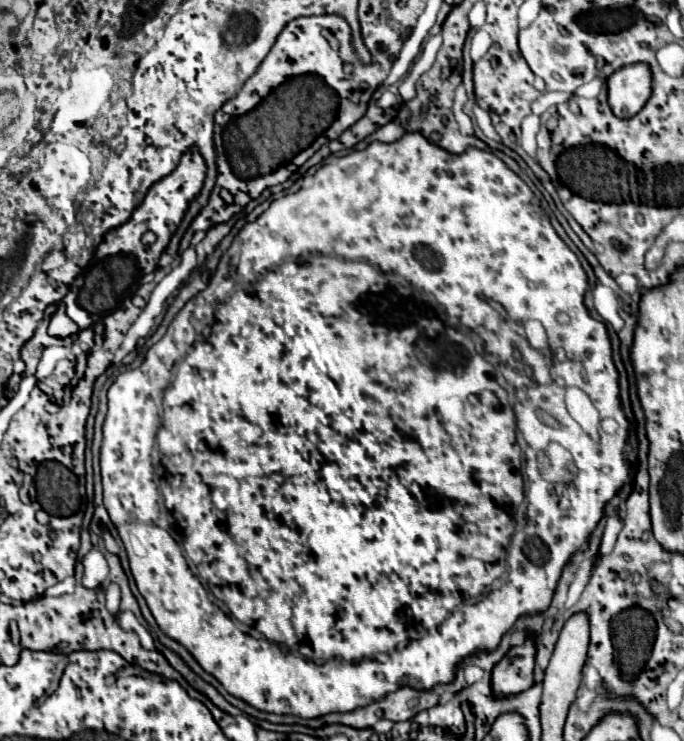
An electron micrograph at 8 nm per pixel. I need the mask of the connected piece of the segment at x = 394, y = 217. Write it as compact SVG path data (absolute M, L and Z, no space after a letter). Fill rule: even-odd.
M408 132L408 134L404 134L404 136L402 136L402 138L400 138L400 140L398 140L398 142L392 142L392 144L378 144L378 142L372 142L372 144L370 144L370 146L368 146L368 148L366 148L366 150L356 150L356 152L350 152L350 154L346 154L346 156L342 156L342 158L334 158L334 160L332 160L332 162L330 162L330 164L326 164L326 166L322 166L322 168L320 168L320 170L318 170L318 172L316 172L316 174L314 174L314 182L312 182L312 186L308 186L308 188L300 188L300 190L298 190L298 192L296 192L296 194L288 194L288 196L282 196L282 198L278 198L278 200L274 200L274 202L272 202L272 204L270 204L270 208L268 208L268 210L266 210L266 212L264 212L264 214L262 214L262 216L258 216L258 220L254 220L254 222L252 222L252 224L246 224L246 226L244 226L244 228L242 228L242 230L240 230L240 234L238 234L238 236L236 236L236 238L234 238L234 242L232 242L232 246L230 246L230 248L228 248L228 252L226 252L226 254L224 254L224 256L222 256L222 260L220 260L220 264L218 264L218 268L216 268L216 272L214 272L214 276L212 276L212 278L210 278L210 284L208 284L208 288L206 288L206 290L202 290L202 292L200 292L200 294L196 294L196 296L194 296L194 298L192 298L192 300L189 300L189 301L188 301L188 304L186 304L186 306L184 306L184 308L182 308L182 310L180 310L180 312L178 312L178 314L176 314L176 318L174 318L174 320L172 320L172 324L170 324L170 326L168 326L168 332L166 332L166 334L164 334L164 338L162 338L162 340L159 340L159 342L157 342L157 343L156 343L156 344L154 344L154 345L153 345L153 346L151 346L151 347L150 347L150 348L149 348L149 349L148 349L148 351L147 351L147 352L146 352L146 355L145 355L145 360L144 360L144 364L142 364L142 366L140 366L140 368L136 368L136 370L128 370L128 372L124 372L124 374L120 374L120 376L118 376L118 378L116 378L116 382L114 382L114 384L112 384L112 386L110 386L110 390L108 390L108 414L106 414L106 420L104 420L104 440L102 440L102 450L100 450L100 466L102 466L102 484L104 484L104 506L106 506L106 510L108 510L108 514L110 514L110 520L112 520L112 522L114 522L114 524L116 524L116 530L118 530L118 534L120 534L120 538L122 538L122 542L124 542L124 548L126 548L126 554L128 554L128 560L130 560L130 570L132 570L132 576L134 576L134 580L136 580L136 586L138 586L138 590L140 590L140 594L142 594L142 596L144 596L144 600L146 600L146 604L148 604L148 608L150 608L150 612L152 612L152 616L154 616L154 618L156 618L156 622L158 622L158 626L160 626L160 630L162 630L162 632L164 632L164 634L168 634L168 636L170 636L170 638L174 638L174 640L176 640L176 642L180 642L180 644L184 644L184 646L186 646L186 648L188 648L188 650L190 650L190 652L192 652L192 656L194 656L194 658L196 658L196 660L198 660L198 664L200 664L200 666L202 666L202 668L204 668L204 670L206 670L206 672L208 672L208 674L212 674L212 676L214 676L214 678L216 678L216 680L218 680L218 682L220 682L220 684L222 684L222 686L224 686L224 688L226 688L226 692L228 692L228 694L232 694L232 696L236 696L236 698L240 698L240 700L244 700L244 702L248 702L248 704L250 704L250 706L254 706L254 708L258 708L258 710L264 710L264 712L274 712L274 714L294 714L294 716L300 716L300 718L316 718L316 716L322 716L322 714L326 714L326 712L350 712L350 708L362 708L362 704L370 704L370 700L380 700L380 698L382 698L382 696L384 696L384 694L386 694L386 692L394 692L394 688L400 688L400 686L406 686L406 684L410 684L410 686L412 686L412 688L414 688L414 686L416 686L416 688L432 688L432 686L434 686L434 684L440 684L440 682L450 682L450 680L452 680L452 678L454 678L454 672L456 672L456 664L458 664L458 662L460 662L460 660L462 660L462 658L466 658L466 656L470 656L470 654L474 654L474 652L486 652L486 650L490 650L490 648L496 648L496 646L498 646L498 640L500 640L500 638L502 638L502 636L504 636L504 634L506 634L506 632L508 632L508 630L510 630L510 628L512 628L512 624L514 624L514 622L516 622L516 618L518 618L518 616L522 616L522 614L530 614L530 612L542 612L542 610L546 610L546 608L548 608L548 606L550 606L550 600L552 600L552 596L554 596L554 588L556 588L556 584L558 584L558 580L560 580L560 574L562 574L562 568L564 568L564 566L566 566L566 562L568 562L568 558L570 558L570 556L572 556L572 554L574 554L574 552L578 552L578 550L584 550L584 548L586 548L586 546L588 546L588 544L586 544L586 542L588 542L588 536L590 536L590 534L592 534L592 530L594 530L594 528L596 528L596 524L598 524L598 520L600 520L600 518L602 518L602 510L604 510L604 506L606 506L606 502L608 502L608 500L610 500L610 498L614 498L614 496L616 496L616 492L618 492L618 490L620 490L620 486L622 486L622 484L624 484L624 482L626 482L626 480L628 480L628 472L630 472L630 466L628 466L628 460L626 460L626 456L624 456L624 446L626 446L626 438L628 438L628 426L630 426L630 424L628 424L628 420L626 420L626 416L624 416L624 412L622 412L622 406L620 406L620 398L618 398L618 370L616 370L616 366L614 366L614 362L612 362L612 350L610 350L610 338L608 338L608 332L606 332L606 326L604 326L604 324L602 324L602 322L598 322L598 320L594 320L594 318L592 318L592 316L590 316L590 314L588 314L588 310L586 310L586 306L584 306L584 294L586 294L586 288L588 288L588 280L586 280L586 272L584 272L584 270L582 270L582 266L580 266L580 262L578 262L578 258L576 258L576 254L574 254L574 252L572 252L572 250L570 250L570 248L568 248L568 246L566 246L566 244L564 244L564 242L562 242L562 240L560 240L560 238L558 238L558 234L556 234L556 230L554 230L554 228L552 228L552 224L550 224L550 220L548 220L548 216L546 216L546 212L544 212L544 210L542 210L542 208L540 208L540 202L538 202L538 200L536 200L536 196L534 196L534 194L532 194L532 190L530 190L530 188L528 188L528 186L526 186L526 182L522 182L522 180L520 180L520 178L518 178L518 176L516 176L516 174L514 174L514 172L512 172L512 170L510 170L510 168L508 168L508 166L506 166L506 164L504 164L504 162L502 162L502 160L500 160L500 158L498 158L498 156L494 156L494 154L490 154L490 152L484 152L484 150L478 150L478 148L468 148L468 150L466 150L466 152L464 152L464 154L450 154L450 152L446 152L446 150L442 150L442 148L438 148L438 146L434 146L434 144L430 144L430 142L428 142L428 140L426 140L426 138L424 138L424 136L422 136L422 134L418 134L418 132ZM232 262L234 262L234 266L236 266L236 272L234 272L234 270L232 270L232 268L230 268L230 264L232 264ZM426 308L432 308L432 309L433 309L433 311L434 311L434 313L435 313L435 314L436 314L436 316L437 316L437 317L438 317L438 318L439 318L439 319L440 319L440 320L441 320L441 321L442 321L442 322L443 322L443 323L444 323L444 324L445 324L445 323L447 323L447 321L448 321L448 319L451 319L451 318L458 318L458 320L459 320L459 321L460 321L460 324L461 324L461 325L462 325L462 326L465 326L465 327L467 327L467 328L470 328L470 326L472 326L472 330L474 330L474 332L476 332L476 334L478 334L478 336L480 336L480 338L482 338L482 340L484 340L484 350L486 350L486 352L490 352L490 354L496 354L496 356L500 356L500 358L502 358L502 360L504 360L504 362L506 362L506 365L504 365L504 364L502 364L502 363L500 363L500 364L498 364L498 365L495 365L495 366L493 366L493 367L492 367L492 364L490 364L490 362L486 362L486 360L484 360L484 356L480 356L480 354L478 354L478 352L476 352L476 348L474 348L474 344L472 344L472 340L470 340L470 338L468 338L468 336L464 336L464 334L460 334L460 332L458 332L458 330L454 330L454 328L450 328L450 326L444 326L444 324L442 324L442 322L440 322L440 320L438 320L438 318L434 318L434 316L432 316L432 314L430 314L430 318L428 318L428 316L426 316L426 312L422 312L422 310L426 310ZM526 320L538 320L538 322L542 322L542 326L544 326L544 328L546 328L546 342L550 342L550 348L549 348L549 349L550 349L550 352L549 352L549 353L546 353L546 354L544 354L544 356L546 356L546 366L548 366L548 370L549 370L549 372L550 372L550 374L551 374L551 376L552 376L552 379L553 379L553 383L552 383L552 384L550 384L550 385L542 385L542 386L540 386L540 385L541 385L541 384L540 384L540 382L538 382L538 380L536 380L536 376L534 376L534 372L532 372L532 366L530 366L530 367L529 367L529 366L528 366L528 364L527 364L527 362L526 362L526 360L525 360L525 358L524 358L524 357L523 357L523 356L519 356L519 354L520 354L520 355L521 355L521 349L520 349L520 344L519 344L519 343L520 343L520 341L521 341L521 337L524 337L524 338L525 338L525 339L526 339L526 340L527 340L527 342L528 342L528 338L526 338L526 334L524 334L524 322L526 322ZM565 387L577 387L577 388L581 388L581 390L584 390L584 392L586 392L586 394L588 394L588 398L592 398L592 404L594 404L594 408L596 408L596 410L600 410L600 416L602 416L602 418L606 418L606 416L608 416L608 418L612 418L612 420L616 420L616 422L618 422L618 432L614 432L614 434L606 434L606 432L604 432L604 430L600 430L600 432L598 432L598 430L596 430L596 432L594 432L594 434L586 434L586 432L584 432L584 430L580 430L580 426L578 426L578 422L576 422L576 420L574 420L574 418L572 418L572 416L570 416L570 414L568 414L568 410L567 410L567 407L566 407L566 403L565 403L565 392L566 392L566 389L565 389ZM509 394L510 394L510 396L511 396L511 394L512 394L512 396L516 396L516 397L515 397L515 402L514 402L514 404L513 404L513 405L512 405L512 407L511 407L511 406L510 406L510 404L508 404L508 398L506 398L506 395L507 395L507 396L509 396ZM434 428L438 428L438 430L440 430L440 438L434 438ZM516 442L517 442L517 443L518 443L518 444L519 444L519 447L520 447L520 448L521 448L521 450L522 450L522 451L523 451L523 452L524 452L524 454L525 454L525 459L526 459L526 465L527 465L527 467L526 467L526 469L525 469L525 475L526 475L526 479L528 479L528 480L529 480L529 481L530 481L530 488L526 488L526 500L528 500L528 512L526 512L526 528L524 528L524 530L522 530L522 532L518 532L518 534L516 534L516 536L512 536L512 542L510 542L510 546L508 546L508 554L506 554L506 548L504 548L504 542L502 542L502 540L500 540L500 538L498 538L498 536L496 536L496 530L498 530L498 528L500 528L500 524L502 524L502 522L508 522L508 520L510 520L510 518L508 518L508 516L510 516L510 514L512 514L512 512L514 512L514 508L516 508L516 506L520 506L520 504L522 504L522 500L524 500L524 490L522 490L522 478L520 478L520 474L518 474L518 468L520 468L520 448L518 448L518 444L516 444ZM550 442L558 442L558 444L562 444L562 446L564 446L564 448L568 448L568 450L570 450L570 454L572 454L572 456L574 456L574 460L576 460L576 468L578 468L578 476L576 476L576 478L574 478L574 482L572 482L572 484L562 484L562 482L548 482L548 480L546 480L546 478L542 478L542 475L541 475L541 474L540 474L540 471L539 471L539 470L538 470L538 466L537 466L537 455L538 455L538 452L540 452L540 450L542 450L542 449L544 449L544 448L546 448L546 446L548 446L548 444L550 444ZM173 532L176 532L176 534L178 534L178 536L180 536L180 538L182 538L182 542L184 542L184 548L186 548L186 554L190 554L190 560L192 560L192 562L194 562L194 566L196 566L196 572L194 572L194 570L192 570L192 568L190 568L190 566L188 566L188 562L186 562L186 558L184 558L184 556L182 556L182 548L181 548L181 546L180 546L180 545L179 545L179 544L178 544L178 542L176 542L176 540L174 540L174 536L173 536ZM506 568L508 568L508 578L506 578L506 584L504 584L504 586L502 586L502 588L496 588L496 590L490 590L490 592L486 592L486 590L488 590L488 586L490 586L490 584L492 584L492 582L494 582L494 580L496 580L496 578L500 578L500 576L502 576L502 574L504 574L504 570L506 570ZM208 592L210 592L210 594L212 594L212 596L214 596L214 598L216 598L216 600L220 600L220 602L222 602L222 604L226 604L226 606L228 606L228 608L230 608L230 612L232 612L232 616L234 616L234 618L236 618L236 620L240 620L240 622L242 622L242 624L246 624L246 626L250 626L250 628L254 628L254 630L258 630L258 632L260 632L260 634L262 634L262 636L264 636L264 638L266 638L266 639L260 639L260 640L258 640L258 638L252 638L252 636L250 636L250 634L244 634L244 632L242 632L242 630L240 630L240 628L238 628L238 626L236 626L236 624L232 624L232 620L230 620L230 616L226 616L226 612L224 612L224 610L222 610L222 608L218 608L218 606L216 606L216 604L214 604L214 602L212 602L212 600L210 600L210 596L208 596ZM408 628L416 628L416 630L418 630L418 638L414 638L414 640L410 640L410 642L408 642ZM400 642L408 642L408 646L406 646L406 648L402 648L402 650L396 650L396 644L400 644ZM376 652L388 652L388 654L390 654L390 658L388 658L388 662L384 662L384 670L382 670L382 664L380 664L380 662L378 662L378 666L376 666L376 670L374 670L374 666L372 666L372 668L370 668L370 666L368 666L368 664L366 664L366 662L364 662L364 664L362 664L362 666L356 666L356 668L354 668L354 666L352 666L352 664L350 664L350 662L354 662L354 660L356 660L356 662L362 662L362 660L366 660L366 658L370 658L370 656L372 656L372 654L376 654Z

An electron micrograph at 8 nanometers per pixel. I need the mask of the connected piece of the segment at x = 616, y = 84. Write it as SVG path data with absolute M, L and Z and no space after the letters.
M636 62L608 78L608 102L618 118L630 118L642 110L652 94L652 70Z

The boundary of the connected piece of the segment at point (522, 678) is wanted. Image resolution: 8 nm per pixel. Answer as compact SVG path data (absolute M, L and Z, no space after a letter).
M526 638L522 646L512 646L506 656L494 666L492 688L494 694L514 694L530 688L534 684L534 664L536 648L534 638Z

